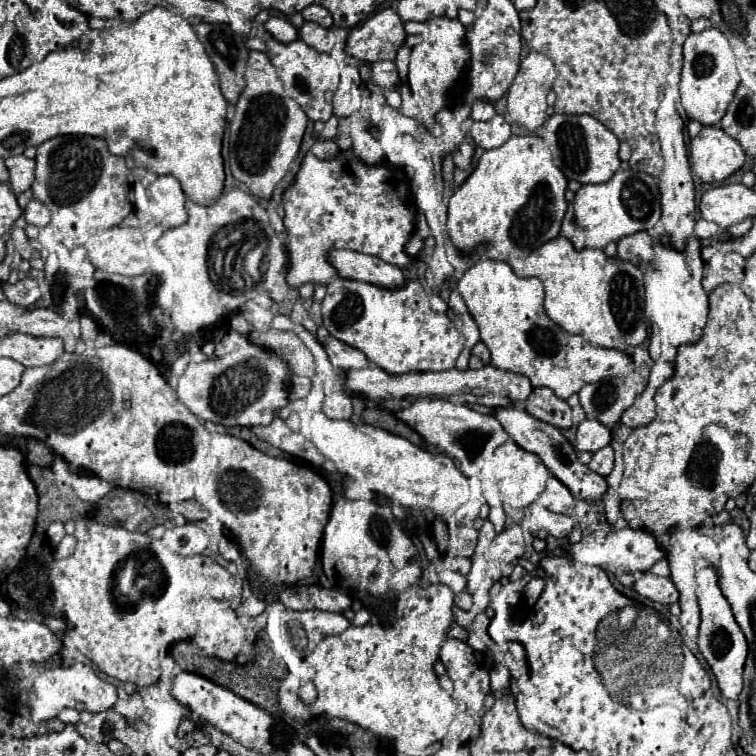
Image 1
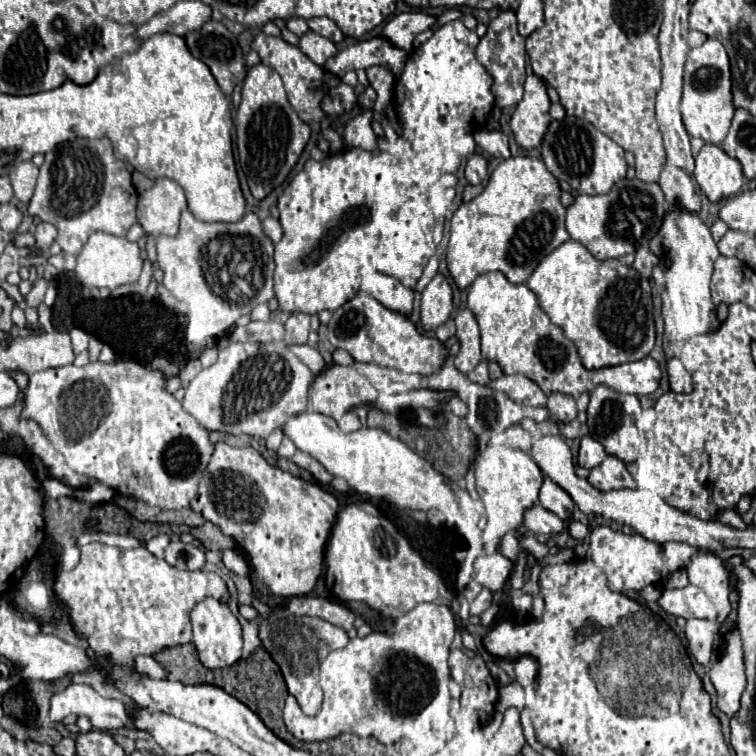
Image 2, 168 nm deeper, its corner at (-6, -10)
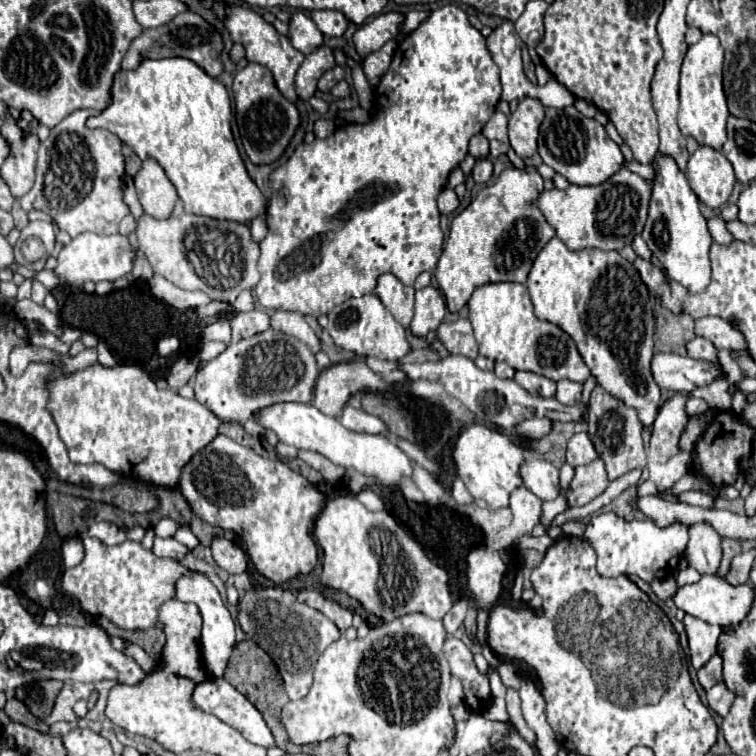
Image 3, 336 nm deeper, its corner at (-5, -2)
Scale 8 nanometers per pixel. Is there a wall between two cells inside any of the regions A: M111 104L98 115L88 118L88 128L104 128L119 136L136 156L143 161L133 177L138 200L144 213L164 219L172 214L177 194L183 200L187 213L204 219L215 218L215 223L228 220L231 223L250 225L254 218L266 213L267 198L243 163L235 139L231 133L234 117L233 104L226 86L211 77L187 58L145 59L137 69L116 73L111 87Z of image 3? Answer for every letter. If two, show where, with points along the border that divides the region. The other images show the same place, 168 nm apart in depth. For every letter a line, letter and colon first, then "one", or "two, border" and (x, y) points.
A: two, border (142, 160), (147, 157), (153, 158), (160, 165), (177, 193)

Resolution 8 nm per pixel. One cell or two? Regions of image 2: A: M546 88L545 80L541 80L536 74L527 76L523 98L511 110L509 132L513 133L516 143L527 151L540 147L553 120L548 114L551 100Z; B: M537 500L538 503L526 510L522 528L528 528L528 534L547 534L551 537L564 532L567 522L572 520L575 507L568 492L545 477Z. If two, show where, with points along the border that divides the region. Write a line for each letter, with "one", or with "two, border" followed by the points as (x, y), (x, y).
A: one
B: two, border (538, 503), (553, 511), (566, 522)

